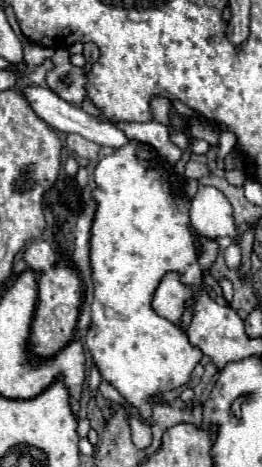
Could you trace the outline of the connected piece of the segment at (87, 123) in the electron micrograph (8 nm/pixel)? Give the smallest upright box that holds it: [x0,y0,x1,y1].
[26,86,128,148]

